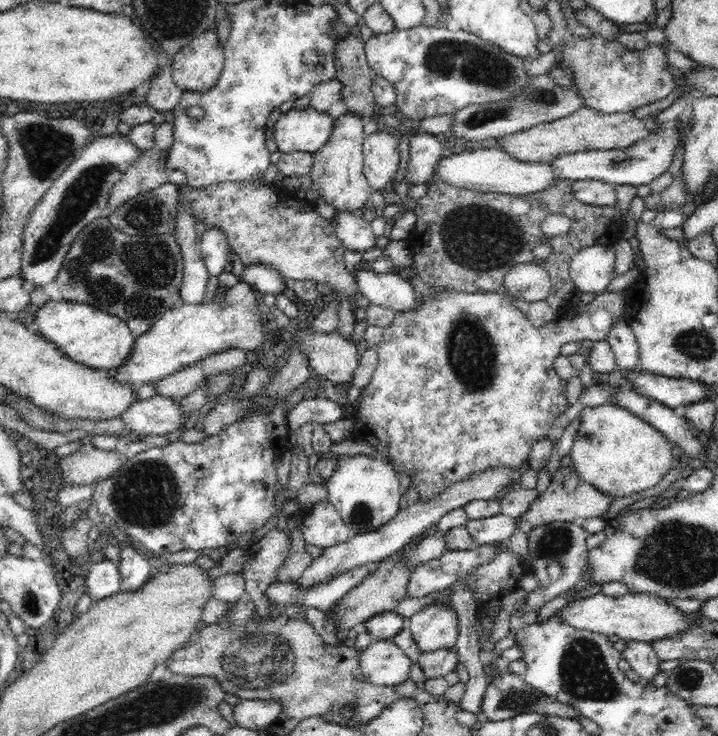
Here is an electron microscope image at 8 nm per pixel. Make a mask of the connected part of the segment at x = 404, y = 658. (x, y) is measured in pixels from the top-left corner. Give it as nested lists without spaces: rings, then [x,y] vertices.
[[[377,640],[372,641],[369,647],[366,647],[359,653],[360,671],[370,683],[378,686],[394,686],[409,680],[411,669],[411,658],[393,641]]]

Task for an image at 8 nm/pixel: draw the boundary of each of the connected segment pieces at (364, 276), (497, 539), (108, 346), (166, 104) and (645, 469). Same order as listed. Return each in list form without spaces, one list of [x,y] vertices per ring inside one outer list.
[[[363,261],[353,275],[359,296],[364,302],[372,302],[395,311],[413,309],[417,305],[412,285],[396,271],[376,274],[376,271]]]
[[[500,513],[490,518],[469,520],[465,526],[470,537],[478,545],[505,544],[510,547],[517,523],[515,518]]]
[[[74,301],[44,303],[35,313],[34,325],[44,339],[53,342],[68,358],[84,366],[108,372],[118,370],[136,344],[136,338],[132,336],[129,326],[120,317]]]
[[[166,64],[160,68],[156,80],[152,80],[146,103],[157,112],[167,113],[176,108],[175,106],[180,102],[182,94],[183,92],[174,81],[173,66]]]
[[[616,404],[586,407],[570,451],[572,468],[604,494],[630,496],[656,486],[672,468],[674,444],[651,424]]]

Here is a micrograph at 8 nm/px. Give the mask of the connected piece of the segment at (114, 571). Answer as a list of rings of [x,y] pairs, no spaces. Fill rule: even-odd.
[[[107,558],[92,563],[85,582],[87,594],[94,601],[106,600],[121,590],[121,580],[119,567]]]

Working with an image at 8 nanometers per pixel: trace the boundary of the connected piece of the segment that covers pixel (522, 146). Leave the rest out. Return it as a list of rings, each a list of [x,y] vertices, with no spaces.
[[[582,105],[574,114],[548,122],[538,124],[530,128],[507,135],[504,140],[498,139],[498,144],[502,146],[500,150],[506,151],[512,158],[524,163],[548,163],[552,159],[559,158],[560,155],[580,151],[595,151],[600,149],[628,148],[629,145],[636,144],[652,132],[655,125],[651,120],[645,121],[637,118],[632,111],[622,114],[600,114],[594,108],[587,108]]]

